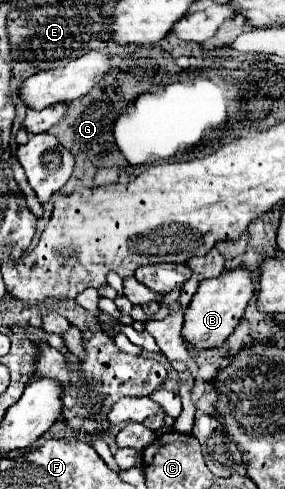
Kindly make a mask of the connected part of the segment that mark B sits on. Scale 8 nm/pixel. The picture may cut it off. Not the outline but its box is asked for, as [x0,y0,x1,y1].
[182,268,254,350]

